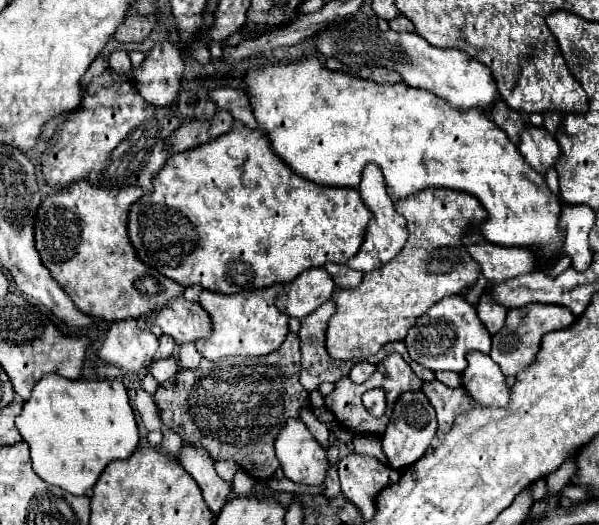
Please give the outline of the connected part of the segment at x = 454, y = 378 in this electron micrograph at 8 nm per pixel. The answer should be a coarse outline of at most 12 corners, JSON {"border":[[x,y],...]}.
{"border":[[435,372],[437,380],[449,388],[461,388],[459,372]]}

